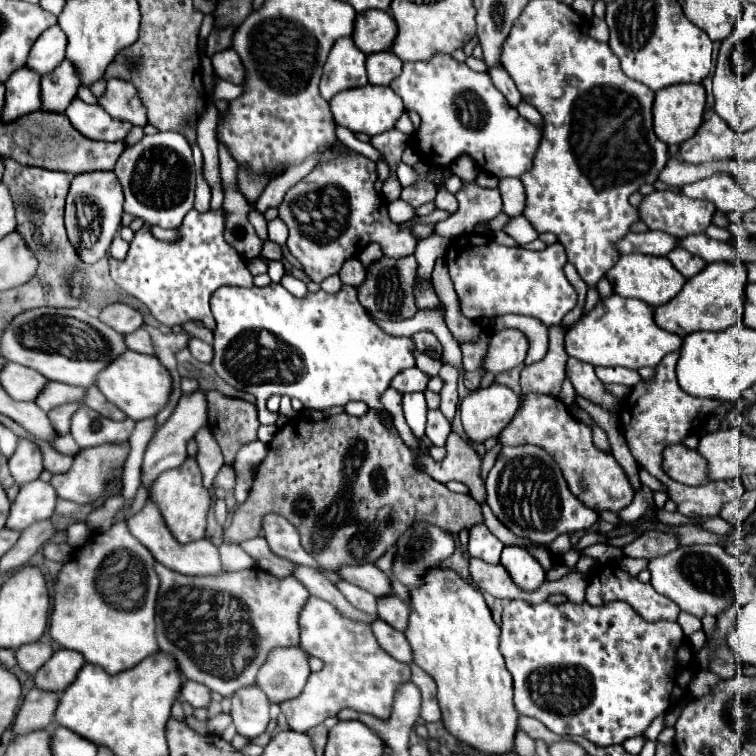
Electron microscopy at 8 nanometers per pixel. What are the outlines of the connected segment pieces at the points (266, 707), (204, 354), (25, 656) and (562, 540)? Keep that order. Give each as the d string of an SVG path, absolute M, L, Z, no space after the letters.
M258 686L240 688L232 696L232 722L236 732L248 740L262 734L270 722L270 702Z
M192 338L190 344L188 344L188 348L190 348L190 352L192 352L192 356L196 360L200 360L200 362L212 362L212 346L210 344L206 344L206 342L198 340L198 338Z
M32 642L32 644L24 644L20 648L14 650L16 652L16 660L18 660L18 666L28 672L28 674L34 674L38 668L42 668L42 664L46 660L50 660L50 656L54 654L52 646L50 644L44 644L44 642Z
M562 534L562 536L558 536L548 548L550 548L550 552L552 552L554 556L562 556L564 552L570 550L570 540L568 540L566 534Z

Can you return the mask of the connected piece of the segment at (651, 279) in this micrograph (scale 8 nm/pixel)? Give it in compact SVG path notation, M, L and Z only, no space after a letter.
M624 254L616 264L606 272L606 280L612 284L612 290L624 298L640 298L650 306L662 306L672 300L684 286L684 276L676 272L672 262L664 256L646 256L646 254Z

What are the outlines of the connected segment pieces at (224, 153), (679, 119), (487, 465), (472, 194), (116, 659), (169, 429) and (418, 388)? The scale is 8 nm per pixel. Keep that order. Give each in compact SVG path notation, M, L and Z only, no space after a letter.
M218 142L218 156L220 156L220 178L224 182L224 204L222 204L222 208L224 208L224 212L228 212L224 238L246 260L258 258L260 250L262 250L262 240L258 238L254 226L248 222L248 214L250 214L252 206L236 190L238 162L232 158L232 154L228 152L228 148L222 142Z
M674 84L656 92L654 132L666 144L682 144L702 124L706 90L702 84Z
M497 441L497 444L494 448L491 450L487 450L483 460L482 460L482 466L481 466L481 478L482 480L486 480L486 476L488 475L488 472L491 470L492 466L494 465L496 458L502 449L502 445L499 441Z
M476 182L464 184L456 194L458 212L444 222L436 224L436 234L444 238L470 234L480 222L492 220L502 212L502 198L498 188L480 188Z
M122 518L108 532L92 536L60 570L50 636L62 648L84 652L86 662L102 666L108 674L124 672L158 650L154 634L158 584L154 556L128 532Z
M196 390L194 394L188 394L188 396L182 396L180 398L180 402L178 402L178 406L174 408L174 412L170 414L170 418L156 430L156 434L154 434L154 438L148 442L148 448L146 448L146 452L144 452L144 462L142 462L142 486L146 488L146 492L148 492L148 488L152 488L152 480L156 480L156 476L160 476L160 472L166 472L166 470L170 470L170 468L176 468L176 466L180 466L184 460L186 460L186 442L190 440L190 438L194 438L194 434L202 428L202 426L206 426L206 418L208 418L208 404L206 404L206 394L202 392L202 390Z
M418 366L406 368L404 372L400 372L394 380L392 380L392 388L396 388L398 392L406 394L406 392L424 392L428 386L430 376L426 372L422 372Z

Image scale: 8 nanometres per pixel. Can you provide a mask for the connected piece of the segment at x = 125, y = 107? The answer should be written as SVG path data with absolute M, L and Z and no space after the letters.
M108 80L104 94L98 98L98 104L108 110L110 116L126 120L130 124L146 126L146 110L138 98L138 92L132 84L124 80Z

